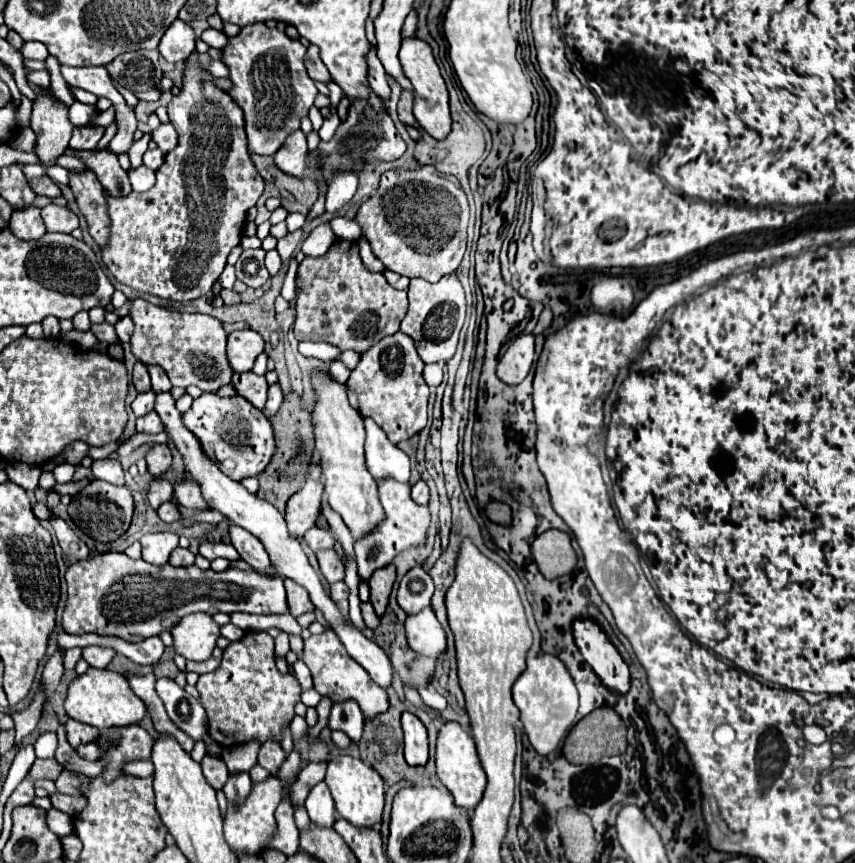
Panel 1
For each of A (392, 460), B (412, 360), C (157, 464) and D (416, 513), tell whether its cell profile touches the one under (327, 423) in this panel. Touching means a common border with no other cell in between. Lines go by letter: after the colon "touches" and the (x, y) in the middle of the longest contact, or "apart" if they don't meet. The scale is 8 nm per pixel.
A: touches (364, 449)
B: touches (349, 401)
C: apart
D: touches (382, 509)

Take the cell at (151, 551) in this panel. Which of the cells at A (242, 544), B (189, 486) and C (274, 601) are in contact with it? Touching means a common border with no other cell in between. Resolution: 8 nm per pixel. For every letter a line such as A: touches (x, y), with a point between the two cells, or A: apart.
A: apart
B: apart
C: touches (153, 564)

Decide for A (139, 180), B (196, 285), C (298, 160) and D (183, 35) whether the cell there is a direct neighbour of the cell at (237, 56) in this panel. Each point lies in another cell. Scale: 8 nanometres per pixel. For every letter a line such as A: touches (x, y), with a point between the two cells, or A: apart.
A: apart
B: touches (243, 118)
C: touches (284, 140)
D: apart

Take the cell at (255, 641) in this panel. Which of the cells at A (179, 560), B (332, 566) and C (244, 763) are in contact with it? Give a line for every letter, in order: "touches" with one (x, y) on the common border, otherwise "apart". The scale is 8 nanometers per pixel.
A: apart
B: apart
C: touches (242, 743)

